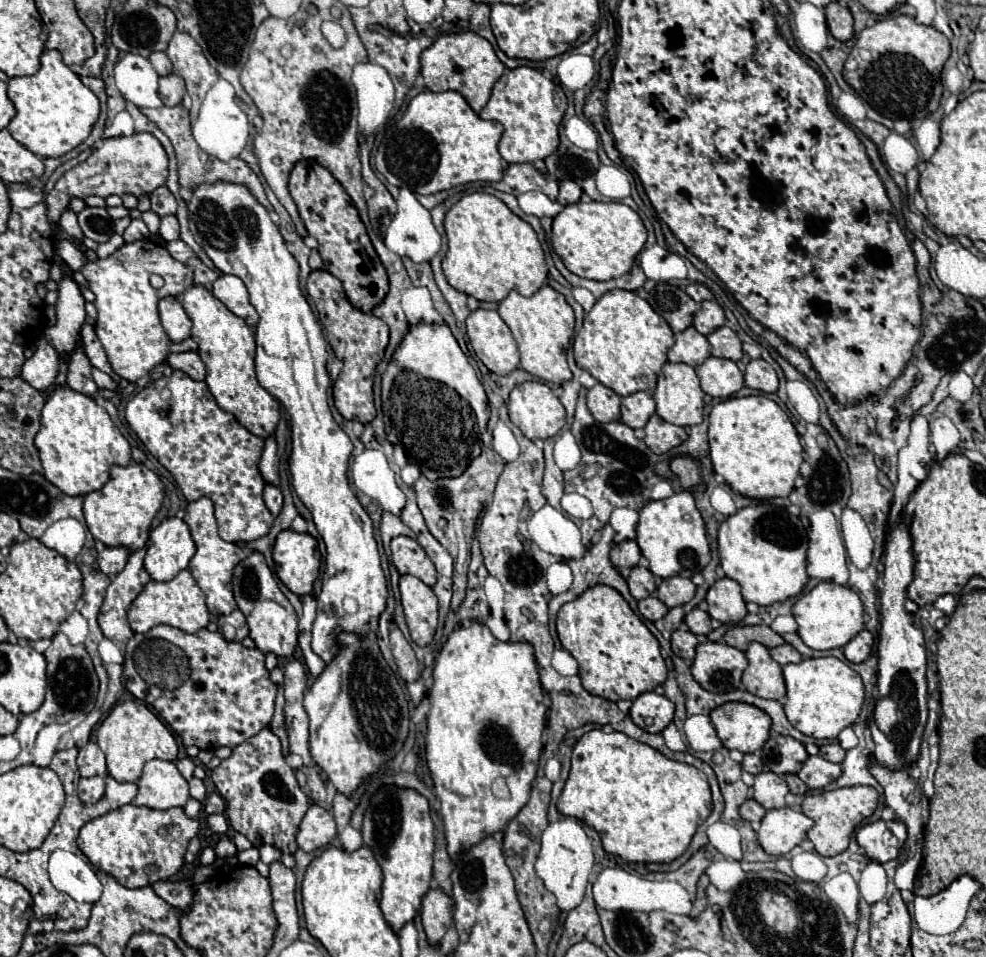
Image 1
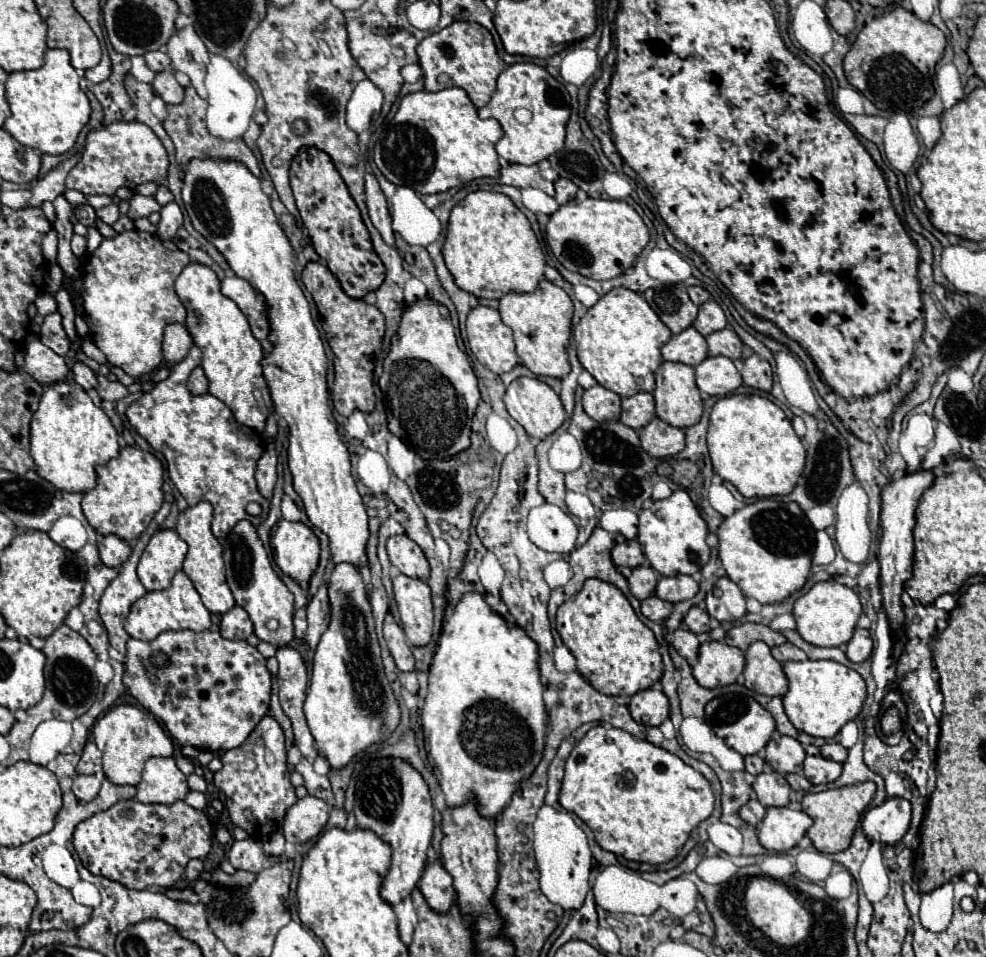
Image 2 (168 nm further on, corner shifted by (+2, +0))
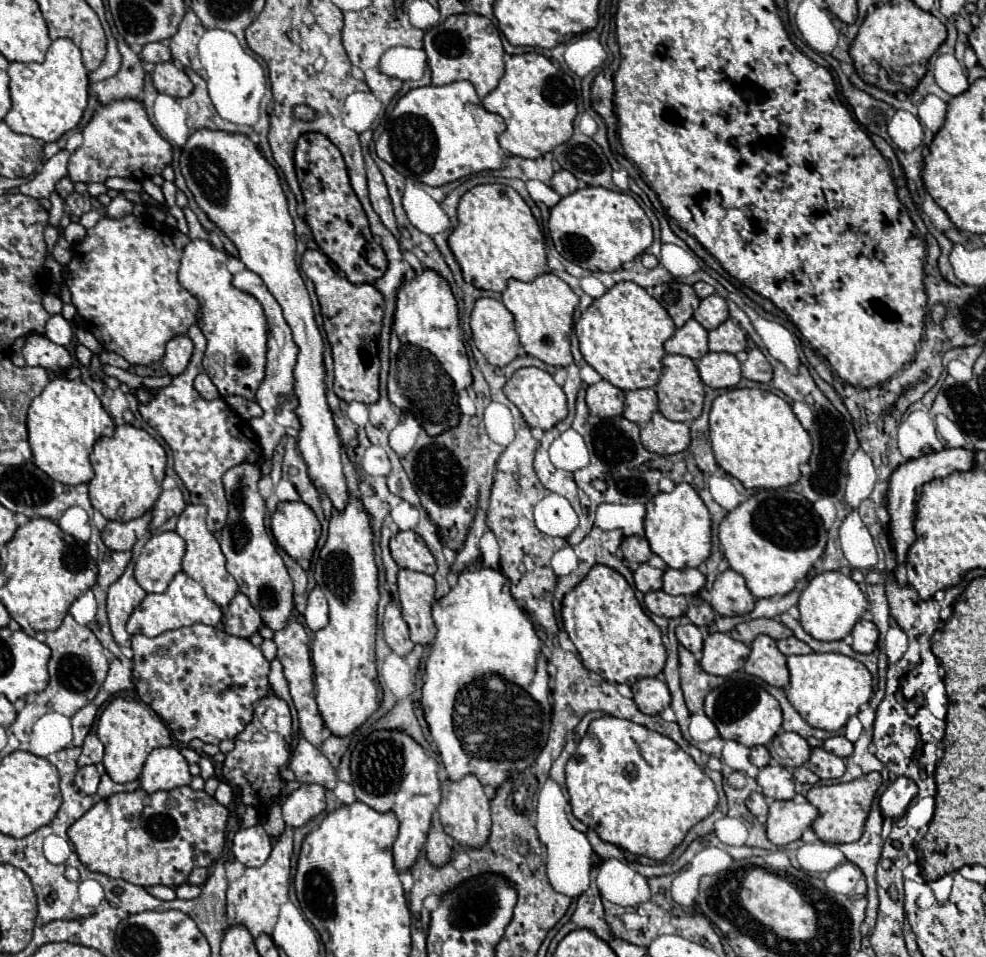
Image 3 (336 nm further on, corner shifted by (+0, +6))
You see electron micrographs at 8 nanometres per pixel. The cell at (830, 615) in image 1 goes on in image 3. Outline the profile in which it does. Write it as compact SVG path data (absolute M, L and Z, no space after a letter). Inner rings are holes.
M837 570L837 572L823 572L813 576L809 586L801 592L797 606L801 612L803 630L811 634L815 640L833 642L833 640L843 640L847 634L851 634L853 626L861 620L869 604L859 584L851 576Z

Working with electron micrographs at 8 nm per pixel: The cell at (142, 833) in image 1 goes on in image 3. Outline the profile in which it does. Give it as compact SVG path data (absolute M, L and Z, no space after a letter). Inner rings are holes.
M179 786L169 792L147 794L143 788L135 792L119 792L101 802L97 802L89 812L85 812L69 830L67 836L75 844L75 852L85 868L93 872L107 874L111 878L121 878L125 882L149 888L155 884L181 886L187 882L193 868L209 868L219 860L225 844L225 828L229 820L229 810L221 806L205 790L193 790L191 786Z

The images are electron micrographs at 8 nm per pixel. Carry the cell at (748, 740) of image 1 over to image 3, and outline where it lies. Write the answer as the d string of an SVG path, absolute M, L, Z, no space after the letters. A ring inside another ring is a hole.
M725 682L723 686L709 692L703 708L725 740L735 740L749 748L767 746L783 724L783 712L779 702L763 686L753 682Z

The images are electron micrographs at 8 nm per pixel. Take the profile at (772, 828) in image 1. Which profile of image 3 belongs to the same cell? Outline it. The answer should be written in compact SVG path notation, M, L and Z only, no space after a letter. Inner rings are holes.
M773 800L769 804L767 816L767 836L775 846L785 846L793 840L799 840L801 834L811 828L813 820L819 816L817 808L809 802L795 804L793 800L779 802Z

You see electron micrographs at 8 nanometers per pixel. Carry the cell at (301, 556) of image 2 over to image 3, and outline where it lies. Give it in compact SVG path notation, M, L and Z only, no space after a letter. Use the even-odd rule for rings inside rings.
M279 502L271 516L271 532L293 560L309 560L317 546L321 524L305 502Z

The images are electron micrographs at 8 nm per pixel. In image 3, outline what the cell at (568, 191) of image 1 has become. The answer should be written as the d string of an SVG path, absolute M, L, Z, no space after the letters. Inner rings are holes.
M559 170L559 172L553 174L553 184L551 186L559 196L567 196L567 194L577 190L577 178L567 170Z

